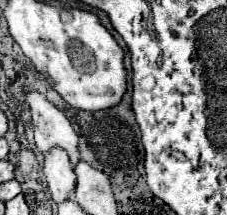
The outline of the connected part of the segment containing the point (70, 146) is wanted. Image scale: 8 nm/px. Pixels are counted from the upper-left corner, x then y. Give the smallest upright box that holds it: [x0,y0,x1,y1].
[25,87,79,163]

